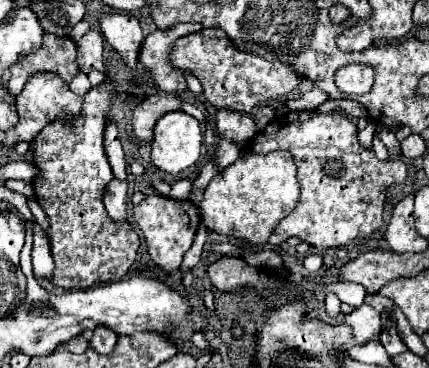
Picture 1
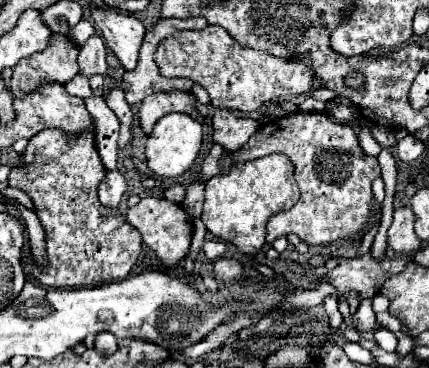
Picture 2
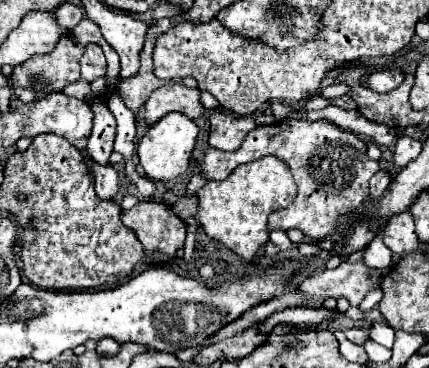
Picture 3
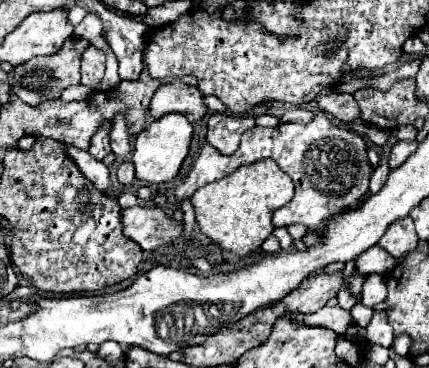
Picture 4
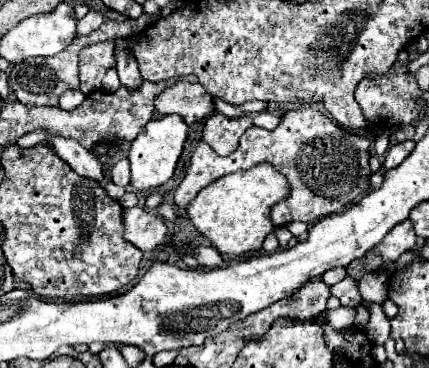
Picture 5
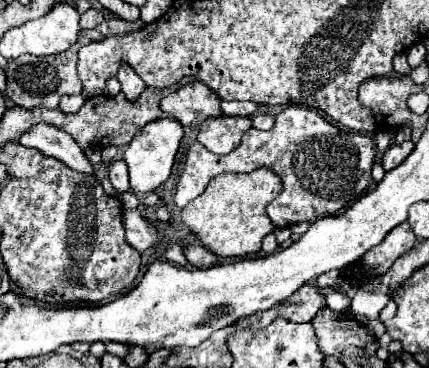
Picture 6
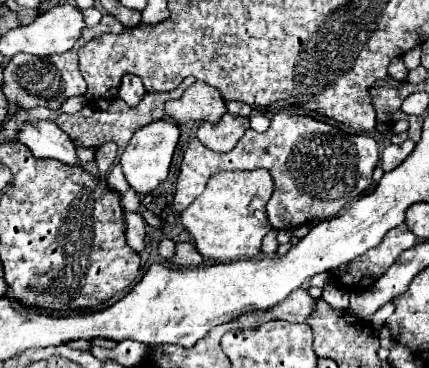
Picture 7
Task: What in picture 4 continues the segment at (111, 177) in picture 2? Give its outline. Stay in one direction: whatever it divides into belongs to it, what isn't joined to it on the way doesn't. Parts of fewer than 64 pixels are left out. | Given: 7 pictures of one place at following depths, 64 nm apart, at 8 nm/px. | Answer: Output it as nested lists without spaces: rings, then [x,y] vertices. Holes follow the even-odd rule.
[[[64,144],[64,152],[78,166],[82,176],[86,176],[90,182],[94,182],[94,186],[100,192],[110,190],[110,172],[108,172],[108,166],[104,166],[100,160],[94,160],[88,150],[80,150],[80,148],[72,146],[72,144]]]

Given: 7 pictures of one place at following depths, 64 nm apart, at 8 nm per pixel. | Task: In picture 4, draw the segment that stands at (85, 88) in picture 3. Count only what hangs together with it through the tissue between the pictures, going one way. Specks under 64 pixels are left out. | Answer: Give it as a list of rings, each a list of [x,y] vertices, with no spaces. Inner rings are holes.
[[[76,84],[76,86],[72,86],[72,88],[66,88],[60,98],[62,98],[64,102],[80,102],[80,100],[86,100],[88,96],[90,96],[90,90],[84,88],[82,84]]]

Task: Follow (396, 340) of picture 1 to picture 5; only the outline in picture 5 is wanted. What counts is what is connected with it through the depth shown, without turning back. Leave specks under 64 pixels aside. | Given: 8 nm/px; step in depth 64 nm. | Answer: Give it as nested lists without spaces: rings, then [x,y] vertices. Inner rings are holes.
[[[362,300],[360,306],[368,308],[370,312],[370,322],[366,324],[366,336],[374,342],[374,344],[384,344],[386,338],[390,336],[390,324],[388,318],[382,310],[382,302],[366,302]]]

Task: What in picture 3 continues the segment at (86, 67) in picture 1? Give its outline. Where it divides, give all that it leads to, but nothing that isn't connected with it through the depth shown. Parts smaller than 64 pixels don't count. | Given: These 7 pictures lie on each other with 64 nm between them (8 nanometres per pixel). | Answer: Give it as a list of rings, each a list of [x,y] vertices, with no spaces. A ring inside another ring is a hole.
[[[96,44],[86,46],[80,64],[82,64],[82,78],[86,82],[94,82],[96,78],[106,74],[106,58],[102,54],[102,48]]]

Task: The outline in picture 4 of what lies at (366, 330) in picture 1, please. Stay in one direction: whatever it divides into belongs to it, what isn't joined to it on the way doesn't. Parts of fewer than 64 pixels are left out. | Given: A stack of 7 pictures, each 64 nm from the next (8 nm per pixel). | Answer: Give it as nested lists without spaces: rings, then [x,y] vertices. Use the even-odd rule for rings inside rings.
[[[370,274],[366,276],[364,284],[362,284],[362,296],[360,302],[368,308],[374,308],[376,304],[386,300],[386,282],[384,282],[384,274]]]

